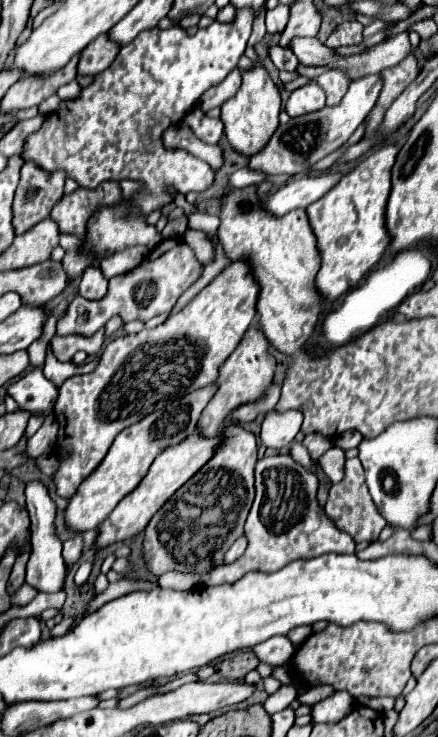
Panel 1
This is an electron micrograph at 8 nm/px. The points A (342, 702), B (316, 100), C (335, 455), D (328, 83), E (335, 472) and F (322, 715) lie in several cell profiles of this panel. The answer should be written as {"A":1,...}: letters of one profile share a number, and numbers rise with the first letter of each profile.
{"A":1,"B":2,"C":3,"D":4,"E":3,"F":1}

